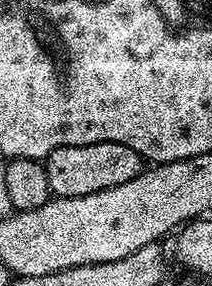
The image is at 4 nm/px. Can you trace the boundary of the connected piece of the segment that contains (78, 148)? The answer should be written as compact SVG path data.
M104 141L96 145L68 145L56 149L44 160L44 166L51 192L57 198L67 199L100 193L104 189L124 185L124 181L132 181L132 177L142 174L144 160L132 149L128 149L128 145Z

